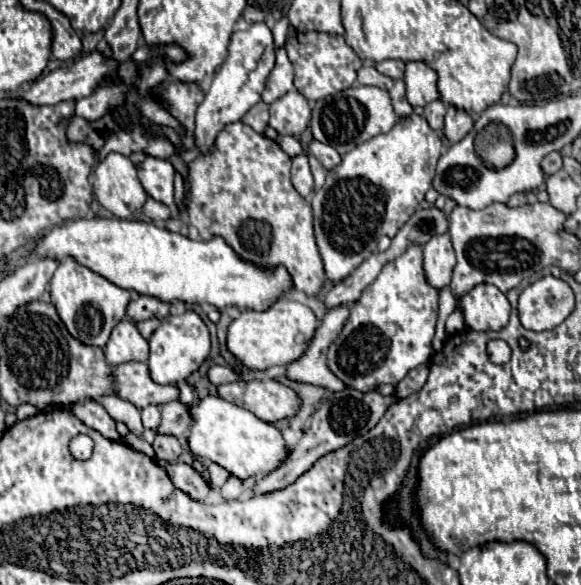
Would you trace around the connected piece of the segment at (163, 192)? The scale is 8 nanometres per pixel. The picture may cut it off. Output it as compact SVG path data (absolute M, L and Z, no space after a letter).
M148 156L138 164L138 178L154 200L174 208L174 166L168 160Z

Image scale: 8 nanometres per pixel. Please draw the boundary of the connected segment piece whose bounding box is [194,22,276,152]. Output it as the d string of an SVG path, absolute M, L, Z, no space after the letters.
M264 22L252 24L246 32L234 32L230 46L228 46L228 58L214 74L214 82L210 90L206 92L204 102L198 106L196 112L196 146L206 152L214 146L216 134L226 124L242 120L242 116L262 100L262 92L266 88L266 80L274 68L276 50L274 50L274 38L270 28Z

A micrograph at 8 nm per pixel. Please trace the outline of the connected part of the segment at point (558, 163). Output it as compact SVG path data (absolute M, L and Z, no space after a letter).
M560 152L548 154L548 158L544 158L542 166L544 166L544 172L546 172L546 174L554 174L556 170L562 168L562 154L560 154Z

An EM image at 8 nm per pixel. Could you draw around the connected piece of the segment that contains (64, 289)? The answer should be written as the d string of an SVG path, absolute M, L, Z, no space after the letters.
M74 258L60 260L56 274L50 282L50 294L52 304L62 318L68 332L82 344L104 348L114 326L124 318L126 308L130 304L130 292L124 288L118 288L104 276L80 266Z

